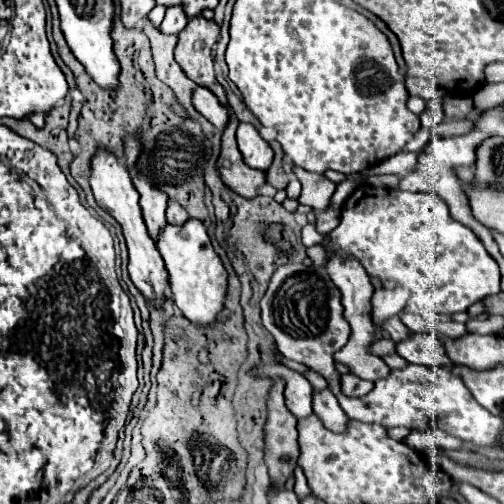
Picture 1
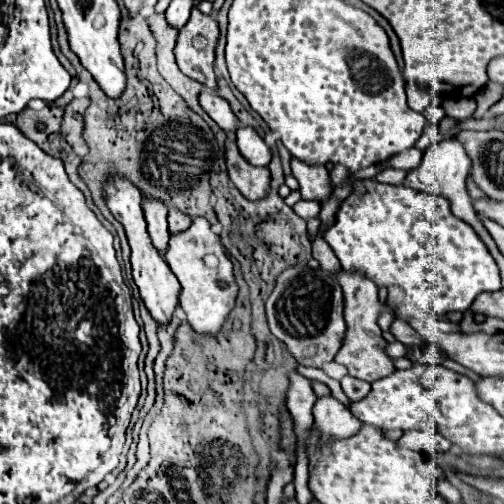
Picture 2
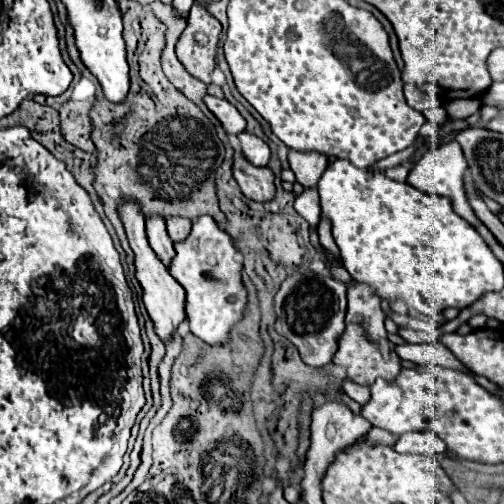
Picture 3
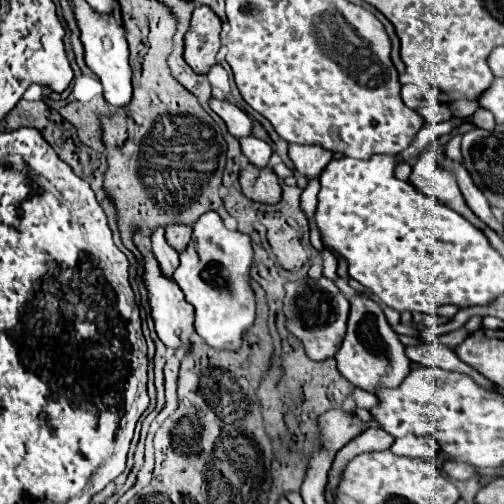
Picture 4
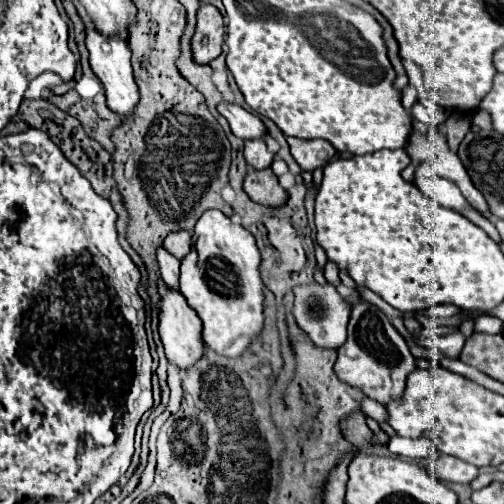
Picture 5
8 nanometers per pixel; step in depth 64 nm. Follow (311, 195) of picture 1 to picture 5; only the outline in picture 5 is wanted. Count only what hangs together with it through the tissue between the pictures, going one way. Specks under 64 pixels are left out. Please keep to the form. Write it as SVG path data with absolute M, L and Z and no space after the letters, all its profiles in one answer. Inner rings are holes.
M292 138L286 140L290 144L292 158L300 164L302 170L308 172L326 166L336 154L336 150L330 144L326 144L326 140L292 140Z

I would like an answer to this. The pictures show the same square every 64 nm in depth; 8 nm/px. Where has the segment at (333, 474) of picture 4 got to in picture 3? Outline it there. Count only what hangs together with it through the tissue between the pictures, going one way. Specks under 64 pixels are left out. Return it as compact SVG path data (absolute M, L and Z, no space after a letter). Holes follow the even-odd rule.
M370 428L370 432L368 432L366 436L368 436L368 440L374 442L374 444L388 444L388 446L394 446L396 440L398 440L396 434L392 434L392 432L388 432L388 430L380 430L380 428Z

